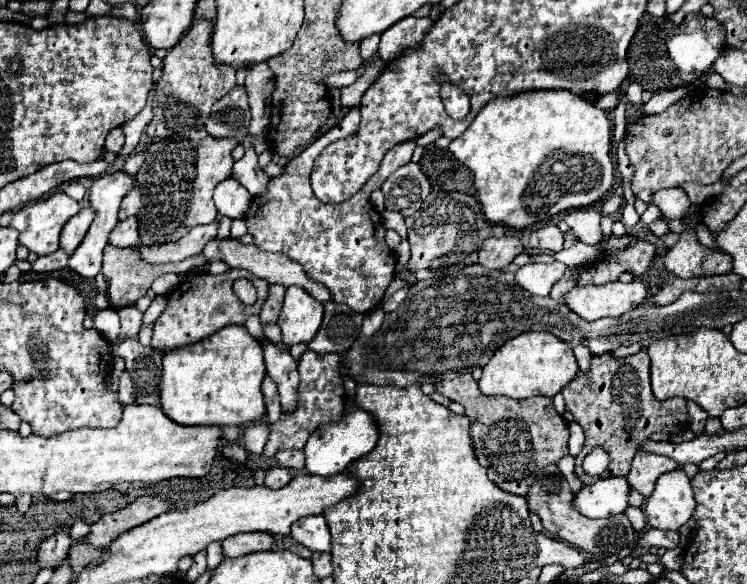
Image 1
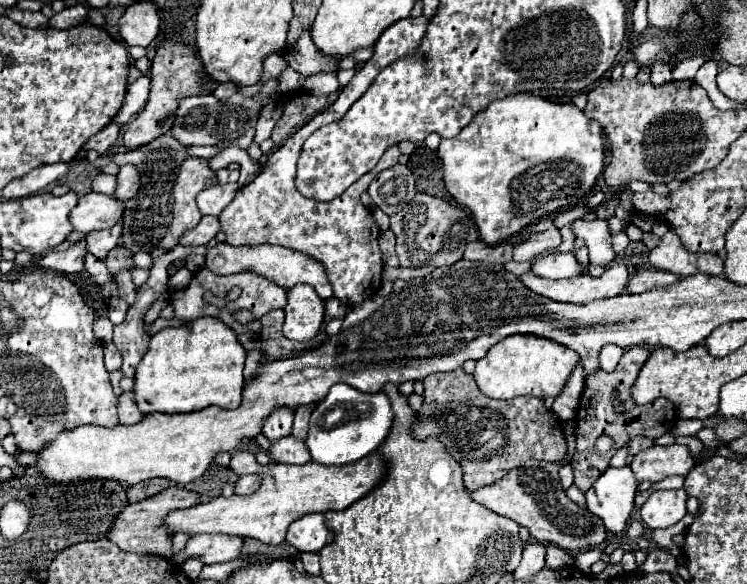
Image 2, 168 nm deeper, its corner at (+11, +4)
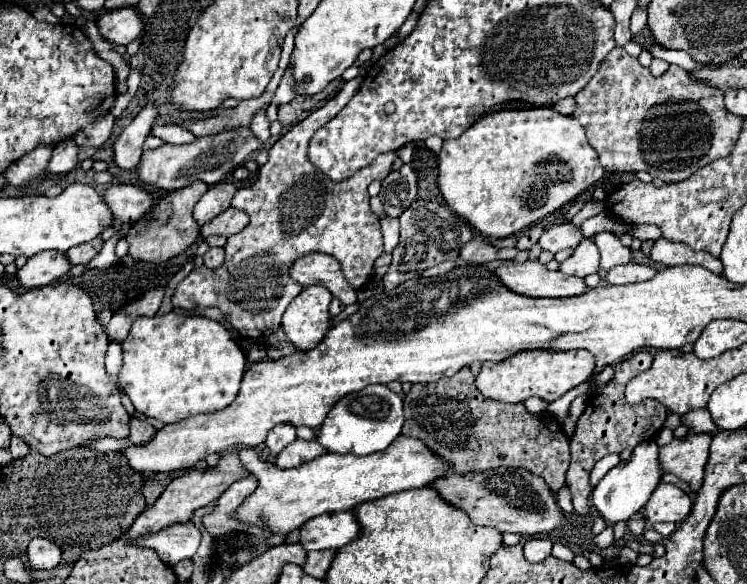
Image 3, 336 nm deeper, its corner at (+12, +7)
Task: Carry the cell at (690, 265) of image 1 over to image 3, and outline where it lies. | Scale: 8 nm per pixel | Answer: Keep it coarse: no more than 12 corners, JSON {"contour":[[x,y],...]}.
{"contour":[[664,238],[654,242],[650,258],[664,266],[694,264],[722,274],[722,262]]}

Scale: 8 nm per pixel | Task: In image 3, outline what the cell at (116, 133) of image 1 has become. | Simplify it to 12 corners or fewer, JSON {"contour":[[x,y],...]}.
{"contour":[[106,114],[74,136],[80,148],[102,148],[112,134],[114,116]]}

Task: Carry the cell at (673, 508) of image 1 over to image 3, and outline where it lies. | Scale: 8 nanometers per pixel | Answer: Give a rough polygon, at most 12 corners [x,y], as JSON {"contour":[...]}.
{"contour":[[660,484],[644,506],[650,522],[682,522],[690,496]]}

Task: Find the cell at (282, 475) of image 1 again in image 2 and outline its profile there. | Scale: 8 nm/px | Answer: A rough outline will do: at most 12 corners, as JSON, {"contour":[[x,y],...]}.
{"contour":[[243,475],[235,483],[235,495],[250,495],[261,483],[259,475]]}

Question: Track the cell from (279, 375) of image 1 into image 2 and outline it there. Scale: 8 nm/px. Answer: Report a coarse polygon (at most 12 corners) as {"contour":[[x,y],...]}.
{"contour":[[281,407],[265,421],[269,441],[287,437],[293,427],[293,411]]}

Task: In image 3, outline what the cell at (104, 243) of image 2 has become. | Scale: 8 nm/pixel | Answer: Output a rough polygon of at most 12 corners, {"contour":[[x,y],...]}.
{"contour":[[98,236],[88,244],[70,248],[72,264],[86,264],[102,250]]}

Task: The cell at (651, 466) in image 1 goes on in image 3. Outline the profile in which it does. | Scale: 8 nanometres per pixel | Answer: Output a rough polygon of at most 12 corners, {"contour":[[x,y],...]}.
{"contour":[[712,434],[674,438],[660,448],[662,472],[696,494]]}

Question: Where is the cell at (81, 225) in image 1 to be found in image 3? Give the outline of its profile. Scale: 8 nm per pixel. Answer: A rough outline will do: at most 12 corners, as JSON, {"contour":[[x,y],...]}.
{"contour":[[112,184],[102,198],[114,222],[134,222],[154,204],[148,190]]}

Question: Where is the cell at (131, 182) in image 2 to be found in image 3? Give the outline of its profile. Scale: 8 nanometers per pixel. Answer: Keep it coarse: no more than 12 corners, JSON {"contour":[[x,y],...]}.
{"contour":[[250,128],[142,154],[142,188],[216,184],[260,148]]}

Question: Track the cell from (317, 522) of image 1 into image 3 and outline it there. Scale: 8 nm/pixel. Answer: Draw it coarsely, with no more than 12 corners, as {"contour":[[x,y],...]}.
{"contour":[[352,512],[300,526],[304,550],[336,550],[360,534]]}

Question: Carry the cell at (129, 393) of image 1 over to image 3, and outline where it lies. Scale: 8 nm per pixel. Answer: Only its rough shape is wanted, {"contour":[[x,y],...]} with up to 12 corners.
{"contour":[[130,418],[132,444],[148,442],[156,426],[146,418]]}

